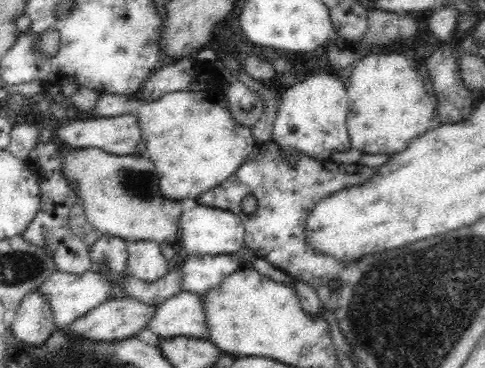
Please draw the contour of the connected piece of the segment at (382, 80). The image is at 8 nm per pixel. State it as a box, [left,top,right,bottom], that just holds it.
[345,52,436,155]

